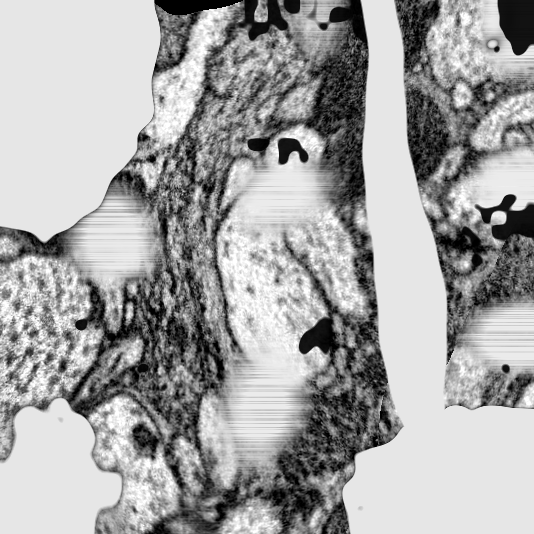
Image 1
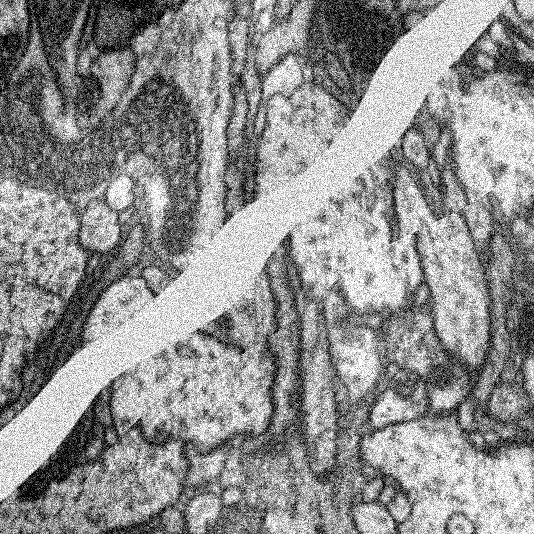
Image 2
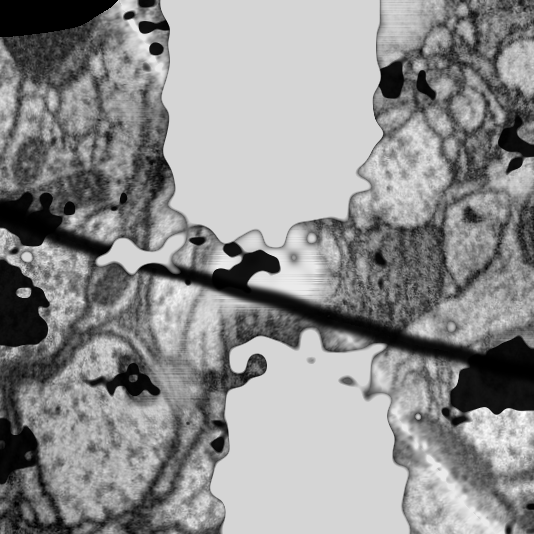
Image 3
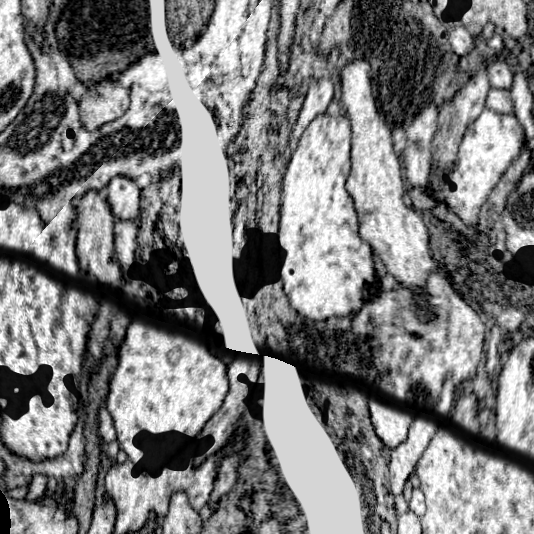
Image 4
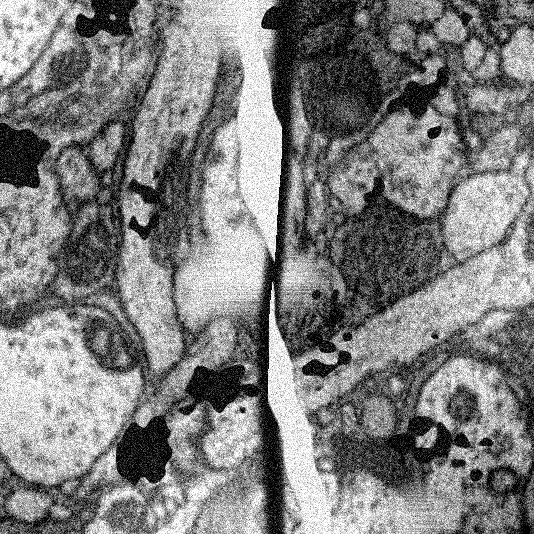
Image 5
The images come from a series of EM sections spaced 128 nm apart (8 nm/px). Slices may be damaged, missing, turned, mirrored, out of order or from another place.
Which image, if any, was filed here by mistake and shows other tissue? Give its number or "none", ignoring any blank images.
none

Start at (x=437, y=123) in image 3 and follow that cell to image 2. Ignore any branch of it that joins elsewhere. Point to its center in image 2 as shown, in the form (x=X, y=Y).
(x=484, y=63)

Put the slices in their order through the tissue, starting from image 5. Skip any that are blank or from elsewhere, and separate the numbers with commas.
5, 3, 1, 4, 2

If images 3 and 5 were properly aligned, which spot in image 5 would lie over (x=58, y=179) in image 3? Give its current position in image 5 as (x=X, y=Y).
(x=78, y=101)

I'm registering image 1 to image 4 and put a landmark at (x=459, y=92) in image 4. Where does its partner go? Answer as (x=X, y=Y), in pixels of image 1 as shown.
(x=467, y=146)

